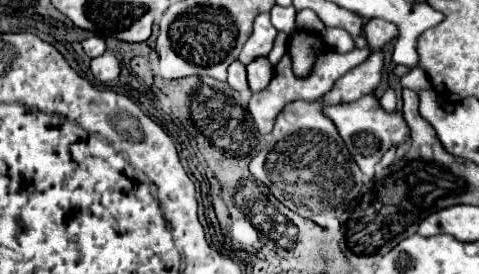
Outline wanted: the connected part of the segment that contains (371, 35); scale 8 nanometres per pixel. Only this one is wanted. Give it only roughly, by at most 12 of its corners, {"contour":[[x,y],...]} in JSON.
{"contour":[[371,19],[363,31],[369,47],[386,50],[398,28]]}

